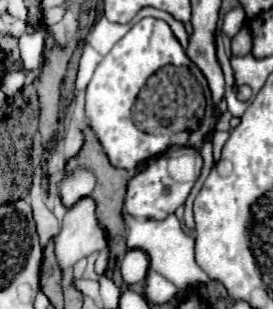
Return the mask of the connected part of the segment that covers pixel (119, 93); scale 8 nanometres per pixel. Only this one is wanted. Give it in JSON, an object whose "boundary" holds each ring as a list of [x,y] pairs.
{"boundary":[[[142,18],[138,24],[130,28],[130,32],[114,44],[114,48],[106,54],[106,58],[98,64],[88,88],[86,88],[86,124],[98,136],[108,160],[116,168],[136,170],[144,160],[154,158],[166,152],[172,146],[192,146],[200,149],[214,130],[216,108],[209,103],[200,126],[195,131],[172,136],[152,136],[136,130],[132,121],[132,108],[140,92],[140,86],[148,80],[148,74],[154,74],[160,66],[187,66],[203,86],[208,88],[200,70],[186,56],[184,48],[180,46],[178,38],[172,34],[170,26],[164,20],[156,18]]]}

